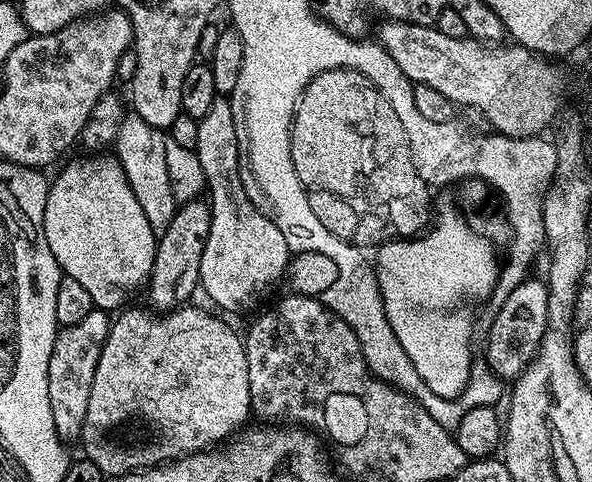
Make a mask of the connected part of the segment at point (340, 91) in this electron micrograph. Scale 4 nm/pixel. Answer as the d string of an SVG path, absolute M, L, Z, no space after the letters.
M339 67L318 73L318 77L309 81L308 90L301 93L299 101L296 102L296 112L292 118L290 157L294 161L298 181L302 181L302 189L310 201L310 209L314 209L318 221L322 221L322 225L326 225L326 229L330 229L330 233L334 233L334 237L338 237L343 243L350 243L353 247L361 249L367 249L367 247L376 249L383 244L391 243L394 239L411 239L419 236L429 226L428 194L430 194L430 188L422 181L422 177L418 177L418 169L414 169L414 161L410 153L408 138L402 129L402 121L398 121L398 113L394 113L392 102L362 73Z

